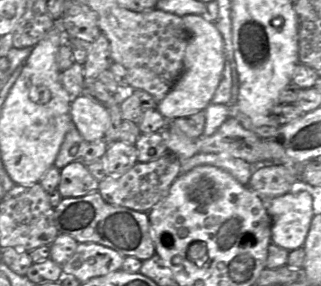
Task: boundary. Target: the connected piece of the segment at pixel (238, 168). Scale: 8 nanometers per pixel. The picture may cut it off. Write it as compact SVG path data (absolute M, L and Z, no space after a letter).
M198 152L188 159L181 159L180 174L199 165L212 165L230 173L238 182L247 186L255 166L225 153Z

